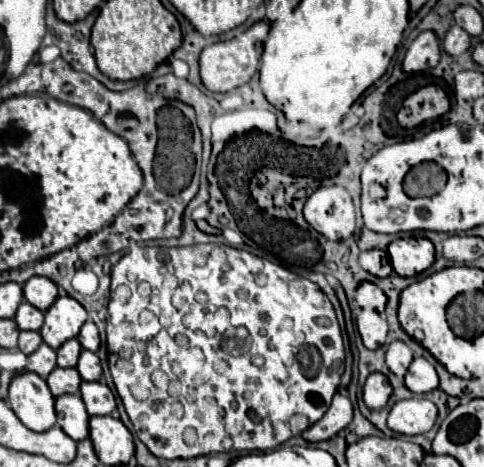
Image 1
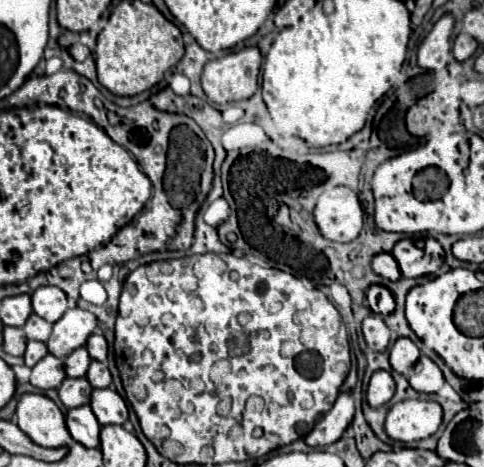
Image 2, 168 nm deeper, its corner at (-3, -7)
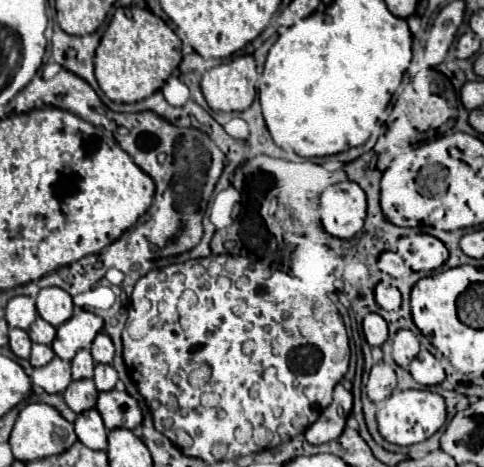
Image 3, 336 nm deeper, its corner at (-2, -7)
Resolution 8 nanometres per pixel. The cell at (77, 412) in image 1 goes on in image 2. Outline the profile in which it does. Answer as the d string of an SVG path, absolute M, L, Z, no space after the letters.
M79 406L79 408L71 408L65 416L67 422L67 430L71 434L71 438L87 448L97 448L99 446L99 422L95 420L91 408Z

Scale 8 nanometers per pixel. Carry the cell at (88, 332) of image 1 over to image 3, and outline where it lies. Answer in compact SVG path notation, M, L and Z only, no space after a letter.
M100 332L92 344L92 356L96 362L112 364L114 360L114 344L106 332Z

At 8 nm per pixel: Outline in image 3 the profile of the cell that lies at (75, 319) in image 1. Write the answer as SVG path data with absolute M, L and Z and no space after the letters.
M76 310L70 320L58 326L58 334L52 342L52 350L62 360L72 360L78 350L90 348L96 334L102 330L104 320L88 310Z

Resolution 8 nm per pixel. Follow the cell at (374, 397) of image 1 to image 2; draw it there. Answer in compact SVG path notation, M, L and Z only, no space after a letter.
M379 370L371 376L369 388L367 388L367 402L373 408L379 408L383 404L387 404L395 394L395 382L393 376L385 370Z

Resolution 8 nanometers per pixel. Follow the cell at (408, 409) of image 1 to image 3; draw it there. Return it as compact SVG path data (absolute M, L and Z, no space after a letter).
M400 390L394 392L382 406L378 406L376 420L378 430L386 442L398 446L412 446L428 440L440 430L440 426L446 422L446 402L440 394L432 390Z

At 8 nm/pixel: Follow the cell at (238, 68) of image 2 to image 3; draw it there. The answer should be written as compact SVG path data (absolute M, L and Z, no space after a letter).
M238 56L210 68L200 80L202 94L212 110L242 112L256 96L256 64L252 56Z

